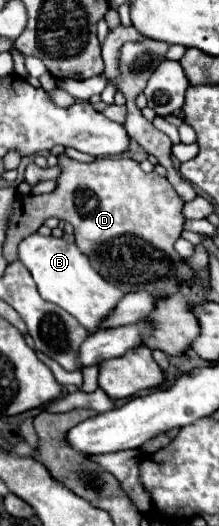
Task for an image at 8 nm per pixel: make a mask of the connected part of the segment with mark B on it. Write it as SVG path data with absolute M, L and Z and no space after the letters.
M39 232L29 234L19 242L19 260L31 272L39 294L43 300L53 302L67 310L73 318L81 322L89 332L99 330L101 320L117 306L123 292L113 284L105 282L97 270L89 264L89 258L75 248L73 242L55 236L41 236Z

